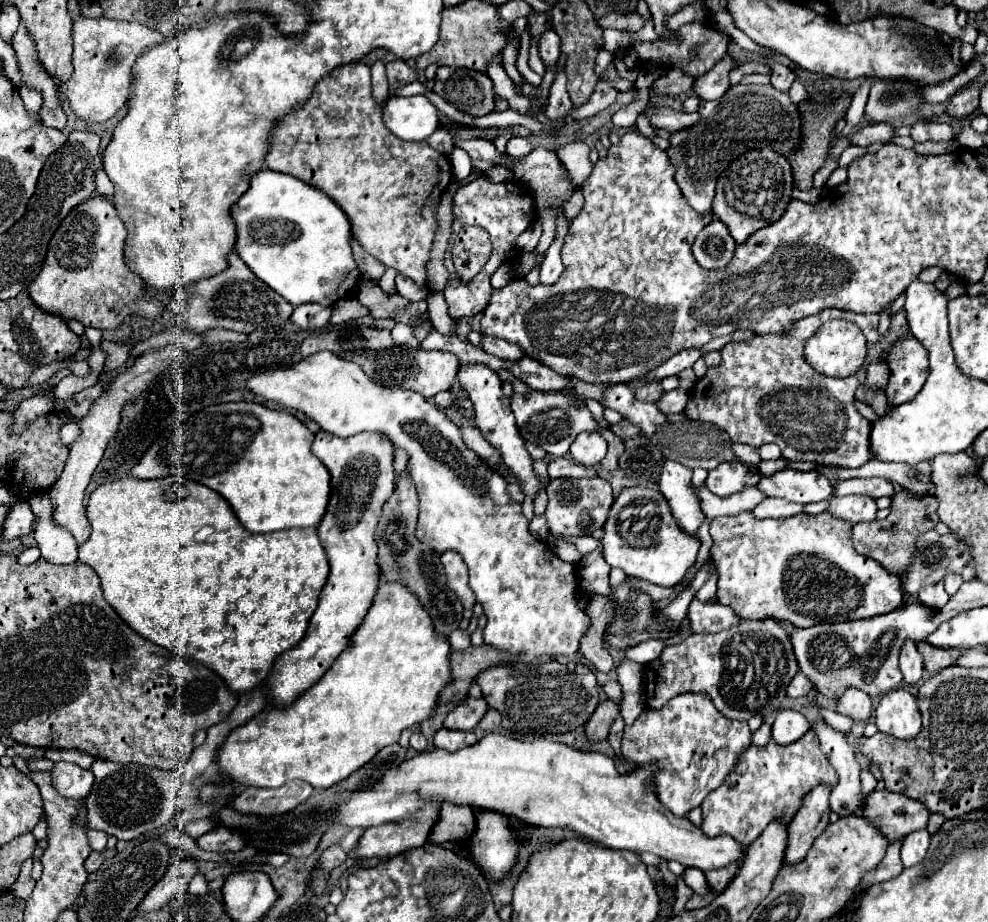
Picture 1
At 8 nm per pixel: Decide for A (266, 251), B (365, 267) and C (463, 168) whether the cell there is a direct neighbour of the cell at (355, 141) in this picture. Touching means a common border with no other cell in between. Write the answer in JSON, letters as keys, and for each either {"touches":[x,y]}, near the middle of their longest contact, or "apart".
{"A":{"touches":[321,191]},"B":{"touches":[370,253]},"C":{"touches":[450,167]}}

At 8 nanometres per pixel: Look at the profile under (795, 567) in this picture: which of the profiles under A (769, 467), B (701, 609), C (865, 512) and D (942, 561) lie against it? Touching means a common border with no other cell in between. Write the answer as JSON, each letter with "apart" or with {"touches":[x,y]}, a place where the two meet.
{"A":"apart","B":{"touches":[729,606]},"C":{"touches":[840,517]},"D":{"touches":[902,587]}}

